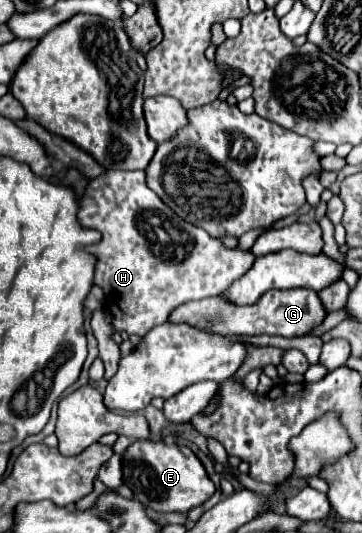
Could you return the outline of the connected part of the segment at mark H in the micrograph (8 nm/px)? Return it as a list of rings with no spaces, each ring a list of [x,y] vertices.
[[[107,170],[103,176],[91,180],[79,202],[77,218],[83,228],[101,232],[101,240],[89,248],[89,252],[93,250],[97,258],[93,284],[101,286],[107,300],[115,302],[121,312],[121,316],[111,318],[111,326],[115,332],[127,332],[137,336],[147,334],[153,326],[167,322],[175,306],[223,294],[237,278],[241,278],[253,266],[257,258],[255,254],[251,254],[251,250],[243,250],[239,246],[227,248],[223,240],[213,238],[203,228],[191,226],[189,222],[181,220],[157,198],[155,192],[147,188],[145,174],[141,170]]]

